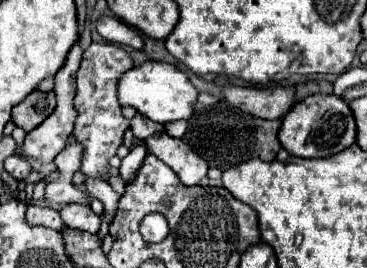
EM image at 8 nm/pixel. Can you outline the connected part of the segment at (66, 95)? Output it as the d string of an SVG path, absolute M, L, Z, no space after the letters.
M79 42L69 50L69 56L63 64L63 68L55 74L55 96L57 96L57 106L55 110L51 112L51 116L45 118L45 122L41 126L37 126L35 130L27 132L21 148L17 148L17 154L23 154L23 156L31 156L31 158L37 158L41 162L53 162L55 156L65 148L71 132L73 132L73 124L75 124L75 118L77 118L77 110L73 106L73 98L75 98L75 72L79 70L79 64L81 64L81 58L83 58L83 50L79 46Z

